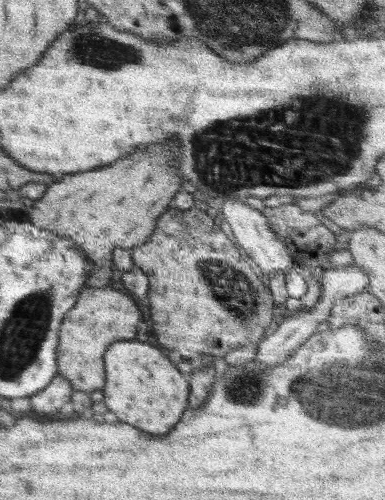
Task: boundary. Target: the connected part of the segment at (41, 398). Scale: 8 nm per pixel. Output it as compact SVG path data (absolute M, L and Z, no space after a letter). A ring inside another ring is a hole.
M55 375L54 380L43 391L28 397L30 410L37 416L53 416L63 404L71 402L73 391L71 383L64 376Z

